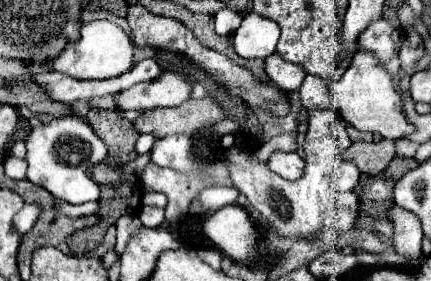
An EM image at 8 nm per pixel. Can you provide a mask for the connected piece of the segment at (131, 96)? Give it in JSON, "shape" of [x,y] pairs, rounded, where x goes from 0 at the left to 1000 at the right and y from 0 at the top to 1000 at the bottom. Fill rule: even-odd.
{"shape":[[[378,256],[355,292],[309,299],[295,320],[267,335],[267,377],[276,391],[350,391],[411,377],[443,342],[443,299],[429,270],[406,256]]]}

